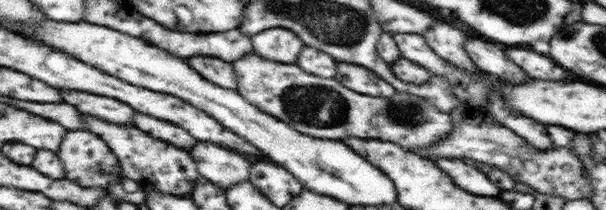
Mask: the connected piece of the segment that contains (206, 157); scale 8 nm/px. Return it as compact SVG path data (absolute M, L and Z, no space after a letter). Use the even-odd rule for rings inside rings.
M197 141L188 153L194 158L200 175L222 187L224 191L242 181L249 181L251 165L246 155L242 157L236 151L202 141Z

